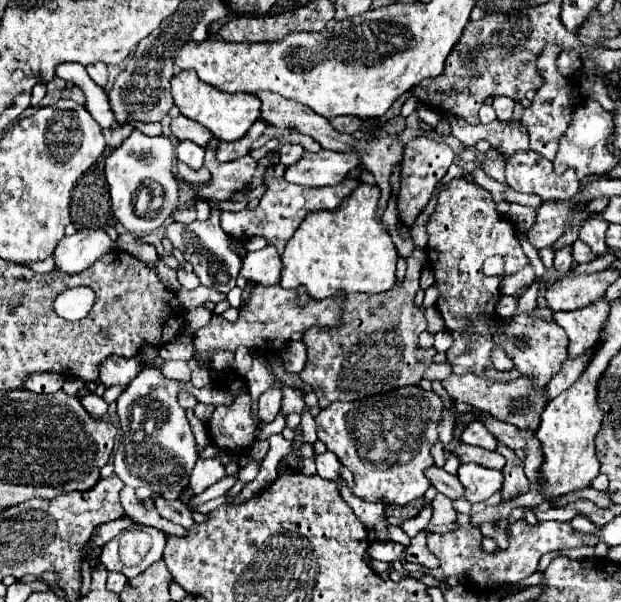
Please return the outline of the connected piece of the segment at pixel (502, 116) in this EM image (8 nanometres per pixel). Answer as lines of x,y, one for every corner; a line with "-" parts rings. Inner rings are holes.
498,96
494,98
494,110
496,110
496,116
498,120
512,120
512,112
514,112
514,100
512,98
506,98
506,96

